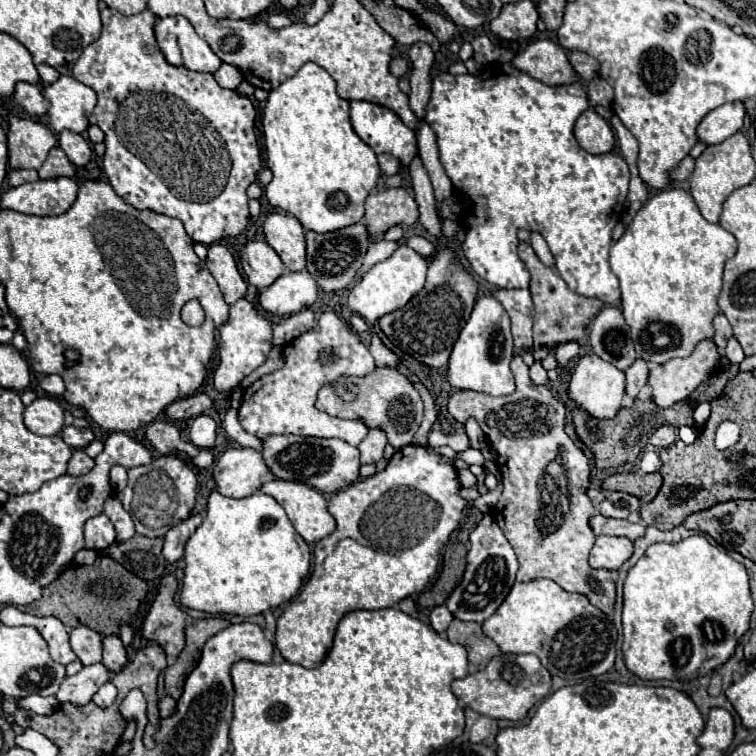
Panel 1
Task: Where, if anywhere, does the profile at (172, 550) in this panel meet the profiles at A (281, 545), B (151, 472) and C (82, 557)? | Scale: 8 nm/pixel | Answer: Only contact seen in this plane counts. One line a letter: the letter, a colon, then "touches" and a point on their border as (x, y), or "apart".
A: touches (191, 535)
B: touches (176, 524)
C: apart

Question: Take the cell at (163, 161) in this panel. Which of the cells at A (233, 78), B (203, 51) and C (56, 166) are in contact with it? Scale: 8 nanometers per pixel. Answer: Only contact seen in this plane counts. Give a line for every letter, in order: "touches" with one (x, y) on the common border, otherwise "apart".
A: touches (220, 85)
B: touches (166, 58)
C: apart

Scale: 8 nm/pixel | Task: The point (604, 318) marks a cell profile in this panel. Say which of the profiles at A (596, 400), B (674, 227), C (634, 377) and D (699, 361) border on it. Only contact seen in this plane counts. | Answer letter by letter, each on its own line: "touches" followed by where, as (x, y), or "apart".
A: touches (606, 360)
B: touches (629, 329)
C: touches (632, 364)
D: apart

